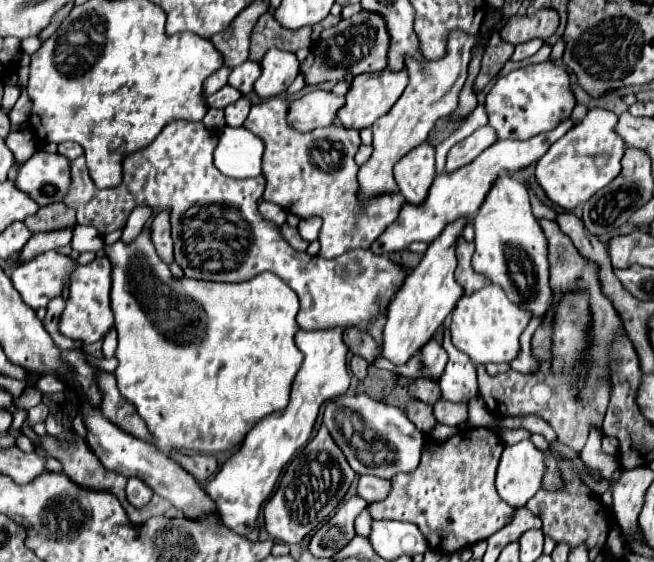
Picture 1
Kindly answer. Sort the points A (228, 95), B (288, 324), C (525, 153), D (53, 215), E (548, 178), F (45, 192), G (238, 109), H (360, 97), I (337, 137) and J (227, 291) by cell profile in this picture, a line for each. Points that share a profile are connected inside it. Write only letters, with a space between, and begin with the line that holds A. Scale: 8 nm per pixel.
A
B J
C
D
E
F
G
H
I

